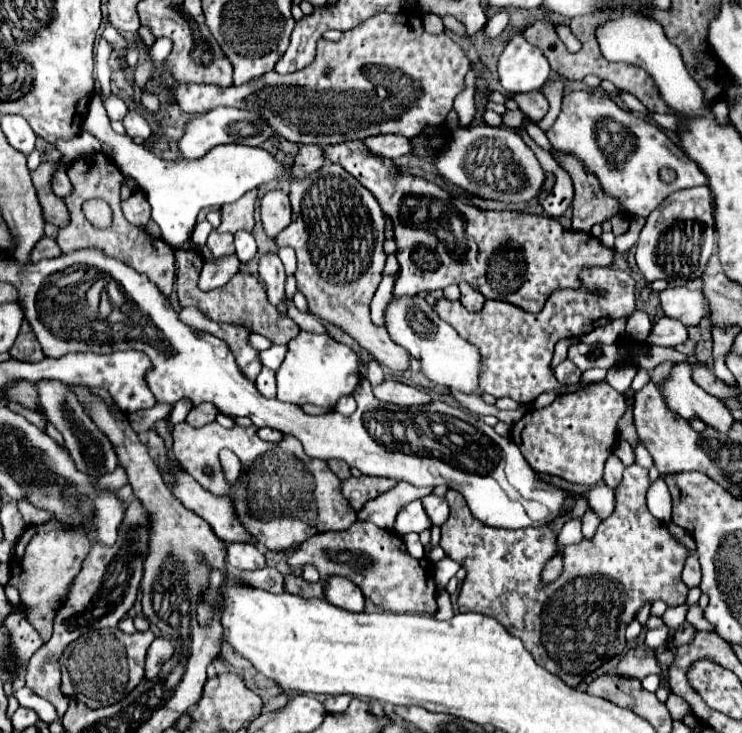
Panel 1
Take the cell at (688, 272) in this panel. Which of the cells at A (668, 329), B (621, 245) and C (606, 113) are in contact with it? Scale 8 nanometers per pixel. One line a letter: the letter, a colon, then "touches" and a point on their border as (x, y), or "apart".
A: apart
B: touches (640, 232)
C: touches (673, 192)

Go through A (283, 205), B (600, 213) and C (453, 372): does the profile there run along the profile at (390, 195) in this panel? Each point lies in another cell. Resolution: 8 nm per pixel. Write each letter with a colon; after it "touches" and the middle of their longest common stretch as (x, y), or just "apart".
A: apart
B: touches (581, 230)
C: touches (405, 294)

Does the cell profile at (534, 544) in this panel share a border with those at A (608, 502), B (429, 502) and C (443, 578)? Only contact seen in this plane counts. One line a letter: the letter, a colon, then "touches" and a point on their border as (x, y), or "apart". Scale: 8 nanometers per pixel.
A: touches (615, 506)
B: touches (449, 510)
C: touches (454, 560)

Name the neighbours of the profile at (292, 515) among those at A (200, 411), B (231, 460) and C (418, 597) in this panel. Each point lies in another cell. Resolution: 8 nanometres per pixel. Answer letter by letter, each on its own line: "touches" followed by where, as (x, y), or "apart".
A: touches (199, 426)
B: touches (240, 466)
C: touches (328, 530)

